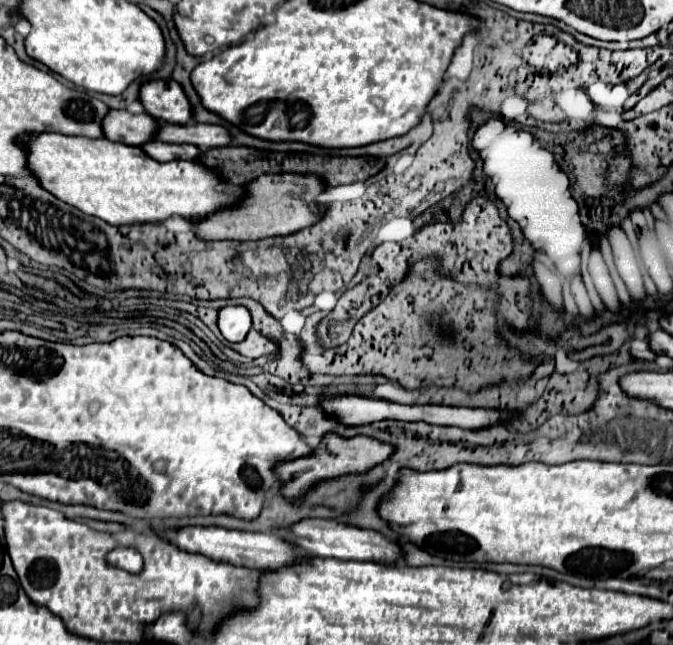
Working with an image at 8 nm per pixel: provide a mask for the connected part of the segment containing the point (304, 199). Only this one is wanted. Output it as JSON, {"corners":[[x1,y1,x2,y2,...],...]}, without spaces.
{"corners":[[264,174,264,176,258,176,254,182,250,182,246,186,248,196,240,206,236,206,232,210,222,210,222,212,210,214,206,220,198,222,196,234,202,240,262,240,268,236,294,234,298,230,310,228,320,222,324,208,316,202,316,196,326,190,328,190,328,186,318,174]]}

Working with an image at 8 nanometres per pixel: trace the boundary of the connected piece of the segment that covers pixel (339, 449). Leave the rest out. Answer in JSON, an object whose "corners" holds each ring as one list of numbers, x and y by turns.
{"corners":[[328,432,326,436,322,436,318,446,314,446,312,454,300,456,298,460,282,460,282,462,274,464,274,474,280,482,282,494,286,498,294,500,294,498,302,496,308,490,308,486,312,486,316,480,332,478,332,476,340,476,340,474,352,474,352,472,366,472,374,464,386,460,390,454,392,454,392,446,378,442,374,438,368,438,368,436,344,438,334,432]]}

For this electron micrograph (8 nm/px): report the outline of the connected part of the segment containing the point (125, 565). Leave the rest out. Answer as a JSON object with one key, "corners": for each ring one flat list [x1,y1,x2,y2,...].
{"corners":[[116,548,108,554,110,564,128,570,128,572,140,572,142,570,142,556,134,548]]}

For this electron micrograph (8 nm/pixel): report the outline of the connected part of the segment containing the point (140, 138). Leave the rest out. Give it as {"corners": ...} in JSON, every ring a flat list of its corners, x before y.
{"corners":[[110,110,104,120,104,134,108,140,140,146,158,140,154,136,158,122,148,114,130,114,126,110]]}

